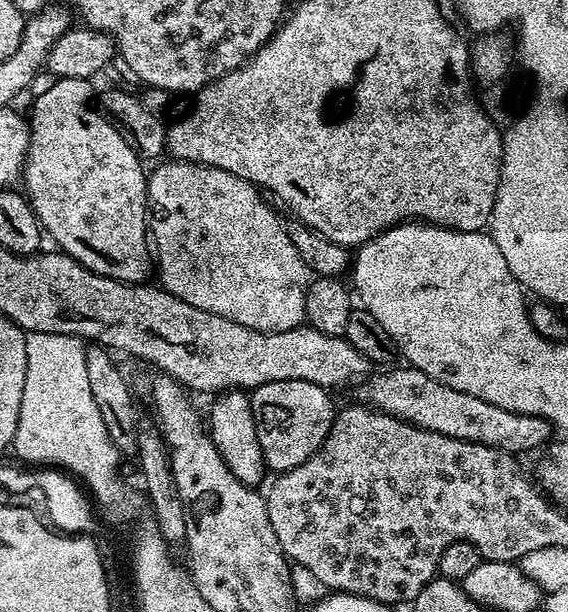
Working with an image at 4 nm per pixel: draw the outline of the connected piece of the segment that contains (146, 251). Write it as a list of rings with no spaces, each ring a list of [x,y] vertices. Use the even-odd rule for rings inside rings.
[[[60,78],[53,84],[52,88],[48,88],[48,92],[44,92],[44,96],[33,99],[30,114],[28,113],[28,137],[30,143],[26,149],[26,163],[22,166],[20,175],[21,185],[24,187],[24,193],[30,206],[34,210],[35,216],[38,217],[38,225],[43,231],[55,242],[57,249],[61,253],[72,256],[78,261],[85,270],[96,272],[100,276],[108,276],[112,280],[120,280],[121,282],[132,282],[142,284],[147,281],[146,278],[152,274],[152,246],[148,241],[148,211],[146,208],[146,179],[147,171],[142,171],[144,166],[143,159],[138,157],[136,152],[132,152],[132,148],[128,148],[128,144],[124,144],[124,136],[120,136],[120,132],[116,132],[116,128],[112,128],[112,124],[101,114],[92,103],[96,98],[96,90],[93,90],[91,79],[88,78]]]

